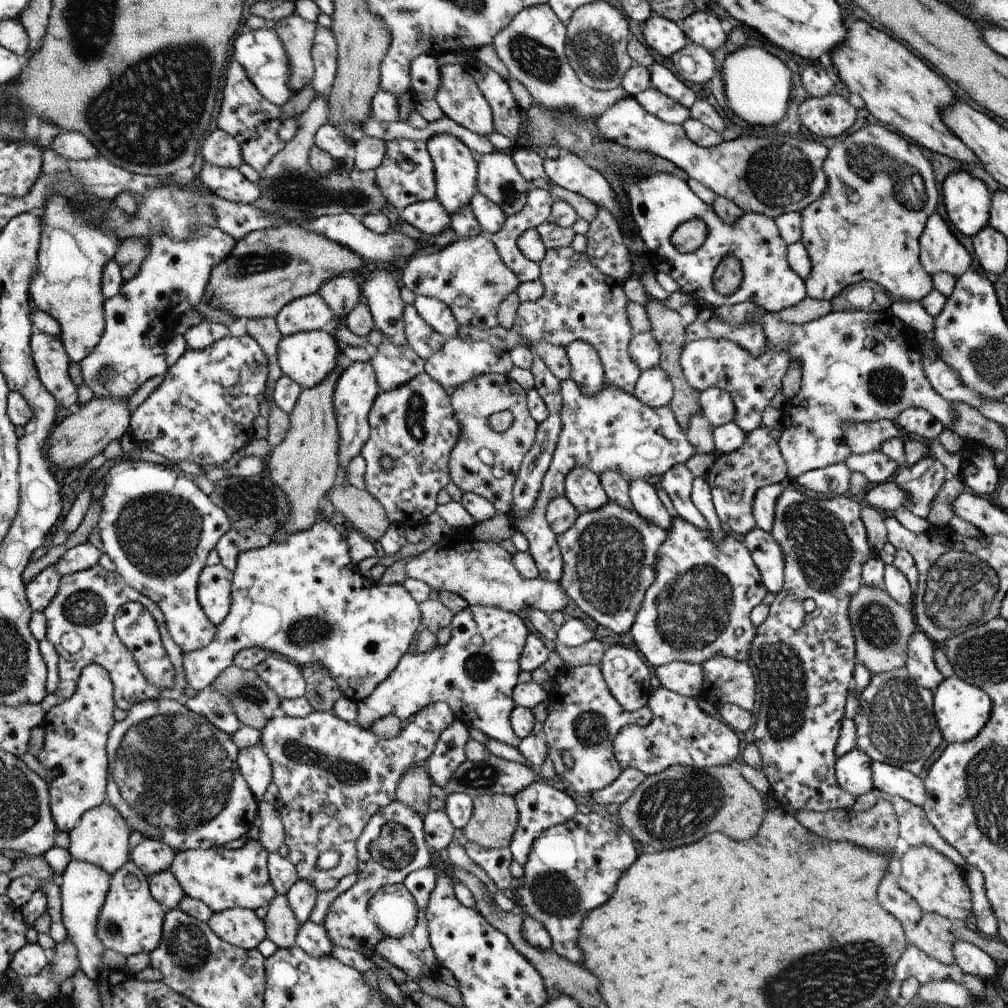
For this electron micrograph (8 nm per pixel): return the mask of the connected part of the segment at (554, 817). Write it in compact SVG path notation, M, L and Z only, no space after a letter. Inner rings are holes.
M536 781L520 792L516 796L517 809L520 815L516 831L509 846L513 860L523 866L534 841L547 828L568 822L578 812L578 801L579 798L574 794L557 790L547 781L545 783Z

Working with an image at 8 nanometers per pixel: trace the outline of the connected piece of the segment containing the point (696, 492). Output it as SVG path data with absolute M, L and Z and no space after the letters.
M694 478L690 499L692 499L692 503L698 508L704 519L706 519L710 530L710 537L715 542L720 542L726 533L723 531L722 522L714 508L711 488L705 481L705 478Z

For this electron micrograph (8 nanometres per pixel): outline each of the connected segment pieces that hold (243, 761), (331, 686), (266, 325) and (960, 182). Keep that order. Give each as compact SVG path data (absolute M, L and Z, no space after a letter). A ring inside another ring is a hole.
M261 744L240 749L237 756L237 763L240 765L242 776L249 783L254 796L259 801L263 800L266 788L273 781L273 770L267 752L261 747Z
M306 663L302 672L306 679L306 700L313 705L314 711L330 713L334 703L343 696L339 684L320 663Z
M272 317L248 319L246 326L247 334L252 336L252 338L261 345L265 351L268 362L270 362L268 380L266 380L268 385L268 389L266 390L267 398L262 401L262 412L258 412L260 416L268 419L268 402L273 400L276 381L284 375L279 365L278 356L279 342L283 339L283 336L278 328L276 319Z
M968 171L951 172L942 185L948 218L964 236L973 237L989 224L992 192Z

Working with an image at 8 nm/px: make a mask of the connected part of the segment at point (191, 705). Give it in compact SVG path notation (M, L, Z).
M212 686L198 692L186 704L192 713L206 717L222 733L231 735L241 727L241 722L235 715L227 698L216 692Z

